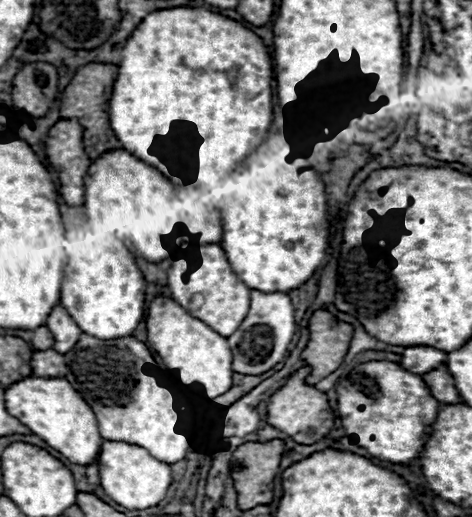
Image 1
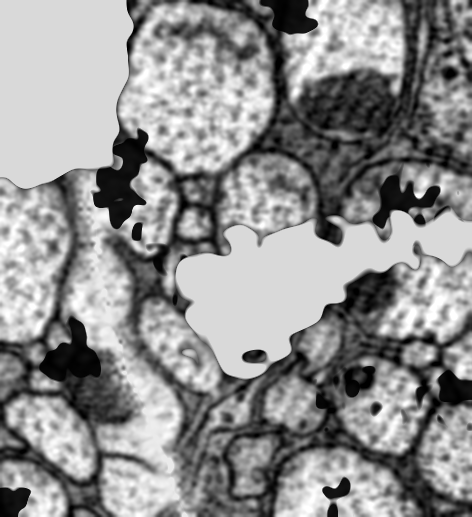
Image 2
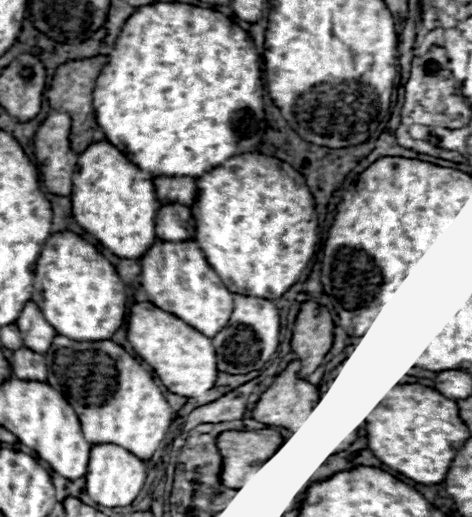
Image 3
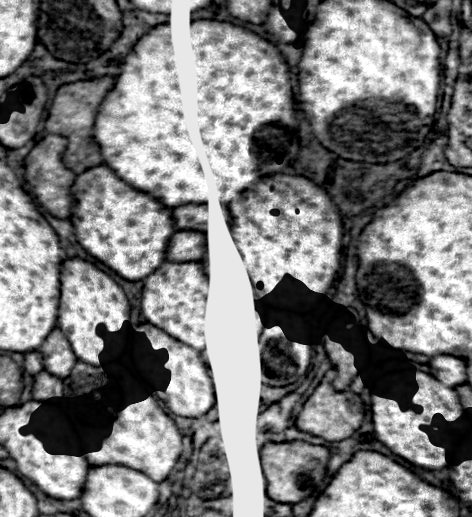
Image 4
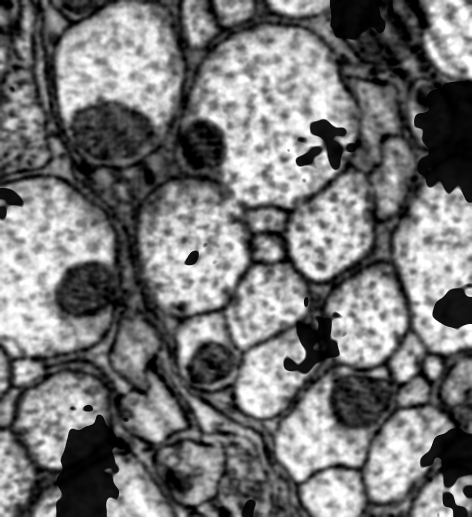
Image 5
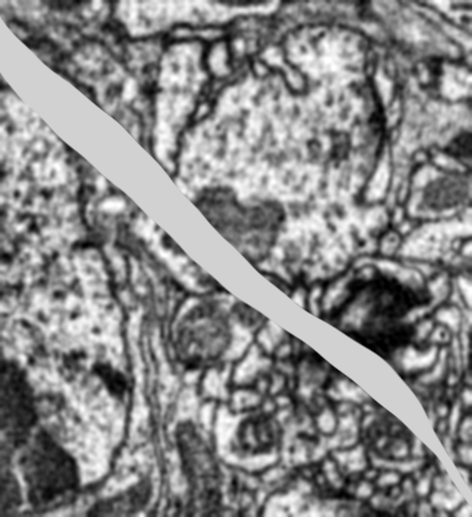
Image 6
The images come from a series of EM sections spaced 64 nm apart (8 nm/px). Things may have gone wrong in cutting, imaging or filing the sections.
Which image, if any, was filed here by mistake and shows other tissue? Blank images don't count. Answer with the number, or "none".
6

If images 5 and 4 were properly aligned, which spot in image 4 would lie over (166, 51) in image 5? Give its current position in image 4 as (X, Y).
(323, 50)

